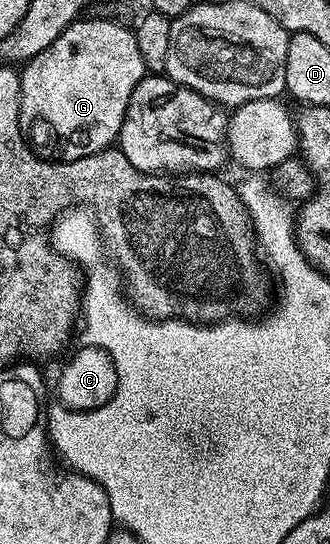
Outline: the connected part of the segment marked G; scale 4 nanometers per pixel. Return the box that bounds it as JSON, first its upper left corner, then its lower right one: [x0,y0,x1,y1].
[20,17,146,162]

